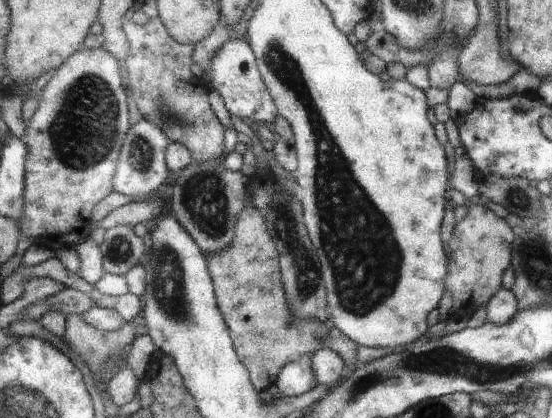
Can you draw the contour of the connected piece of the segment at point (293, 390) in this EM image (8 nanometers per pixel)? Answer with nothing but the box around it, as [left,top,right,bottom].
[275,355,317,398]

